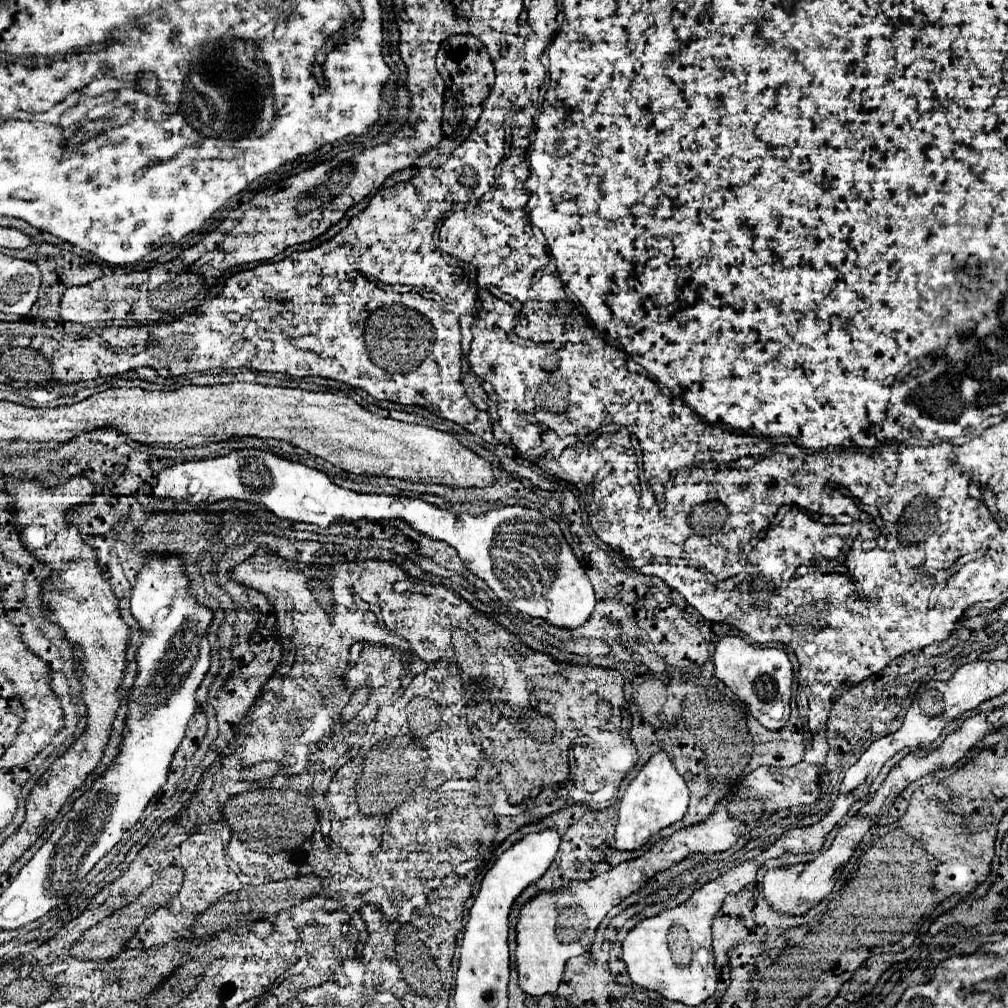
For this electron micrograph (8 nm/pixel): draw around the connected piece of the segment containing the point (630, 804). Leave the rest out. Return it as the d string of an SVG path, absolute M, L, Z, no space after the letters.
M664 751L652 755L652 759L638 771L636 779L628 785L620 809L618 809L618 825L614 835L614 849L618 851L636 851L642 849L648 839L662 829L670 827L676 821L682 821L688 809L688 785L674 769L672 761Z

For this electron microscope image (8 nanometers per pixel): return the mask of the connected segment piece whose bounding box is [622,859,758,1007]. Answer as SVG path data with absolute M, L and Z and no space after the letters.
M758 861L742 863L730 869L716 881L706 883L692 893L690 901L676 909L662 911L658 917L640 921L624 939L624 963L628 977L634 985L656 991L670 1001L696 1007L716 993L718 973L714 967L712 951L712 919L718 915L724 899L728 895L738 895L748 883L754 881L758 871Z

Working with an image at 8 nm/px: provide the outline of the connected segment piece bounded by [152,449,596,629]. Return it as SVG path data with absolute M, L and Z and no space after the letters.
M240 449L218 459L172 465L158 475L158 485L152 489L152 495L190 503L194 509L200 507L202 511L204 503L218 503L224 499L246 501L260 505L280 519L312 523L322 529L328 529L342 519L348 523L360 519L370 523L402 519L408 527L430 539L452 545L470 573L486 581L506 607L528 617L546 619L546 623L554 627L576 629L590 619L596 605L592 585L556 521L526 507L502 507L478 517L452 515L450 511L438 509L416 497L360 495L340 489L320 471L258 449Z

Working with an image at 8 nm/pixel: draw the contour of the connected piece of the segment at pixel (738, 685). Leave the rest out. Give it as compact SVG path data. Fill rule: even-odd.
M724 637L716 645L714 675L748 705L750 715L766 729L778 731L790 719L792 663L782 649L762 649L746 643L742 637Z

